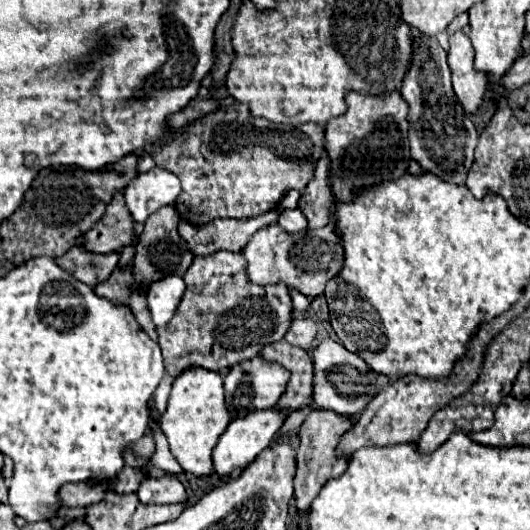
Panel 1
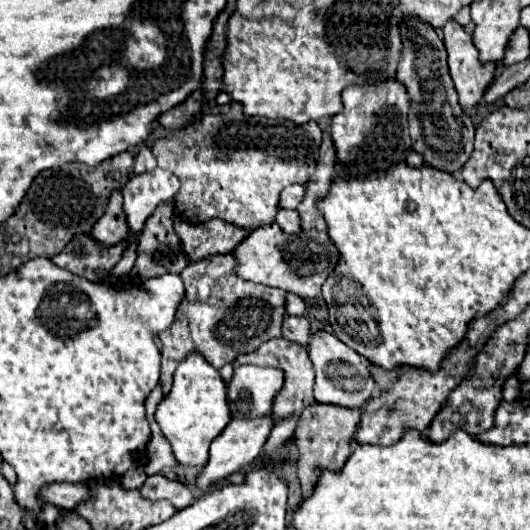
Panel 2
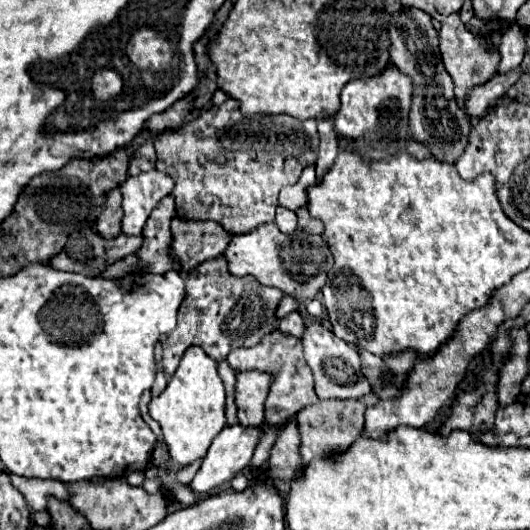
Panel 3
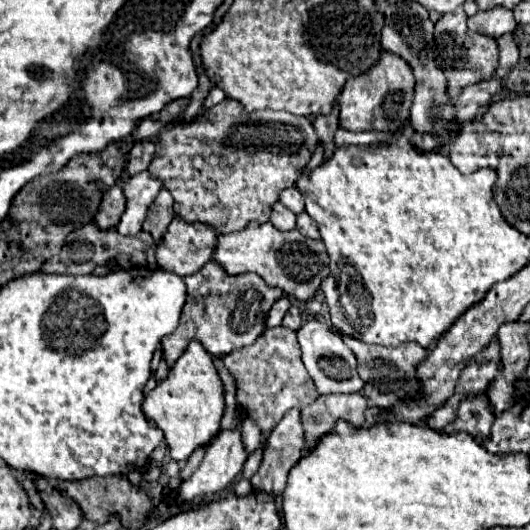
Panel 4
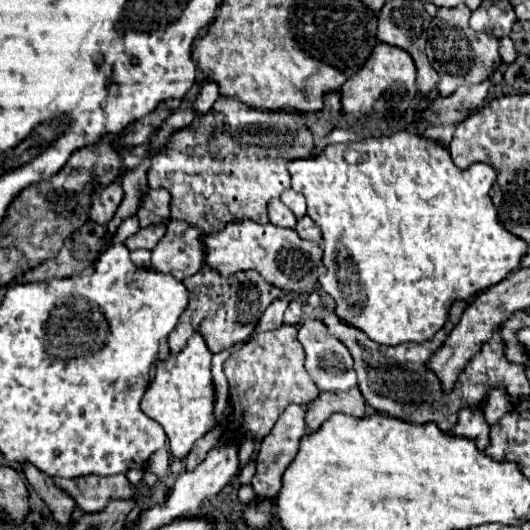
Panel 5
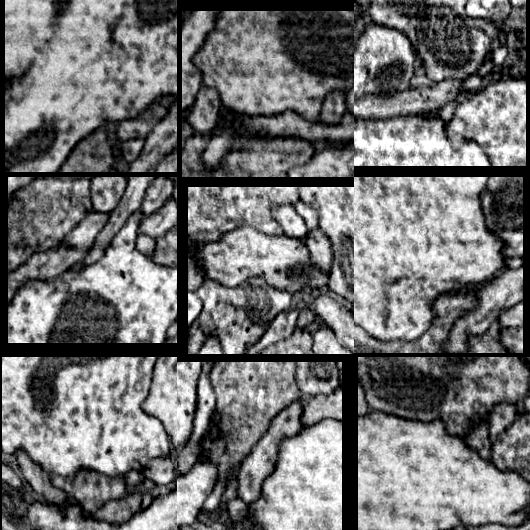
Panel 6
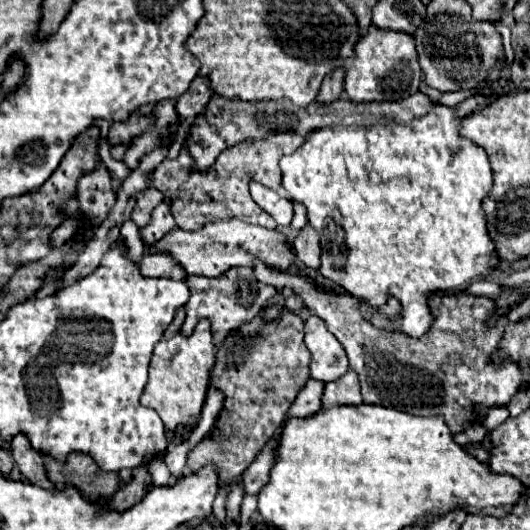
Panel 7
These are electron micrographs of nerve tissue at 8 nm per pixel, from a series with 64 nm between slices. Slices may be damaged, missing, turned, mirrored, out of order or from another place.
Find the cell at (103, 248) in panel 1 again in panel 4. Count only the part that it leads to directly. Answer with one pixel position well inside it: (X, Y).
(109, 217)

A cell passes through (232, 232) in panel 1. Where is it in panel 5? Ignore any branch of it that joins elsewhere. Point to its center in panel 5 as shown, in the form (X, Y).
(182, 252)

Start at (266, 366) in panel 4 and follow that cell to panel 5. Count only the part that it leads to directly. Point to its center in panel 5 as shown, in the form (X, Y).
(269, 374)

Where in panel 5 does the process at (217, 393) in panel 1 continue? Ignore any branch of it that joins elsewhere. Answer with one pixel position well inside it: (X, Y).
(182, 400)

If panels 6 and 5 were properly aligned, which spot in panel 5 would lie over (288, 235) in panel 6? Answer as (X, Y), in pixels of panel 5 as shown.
(277, 225)

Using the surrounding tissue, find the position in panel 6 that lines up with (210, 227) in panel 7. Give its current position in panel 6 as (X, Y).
(221, 237)

